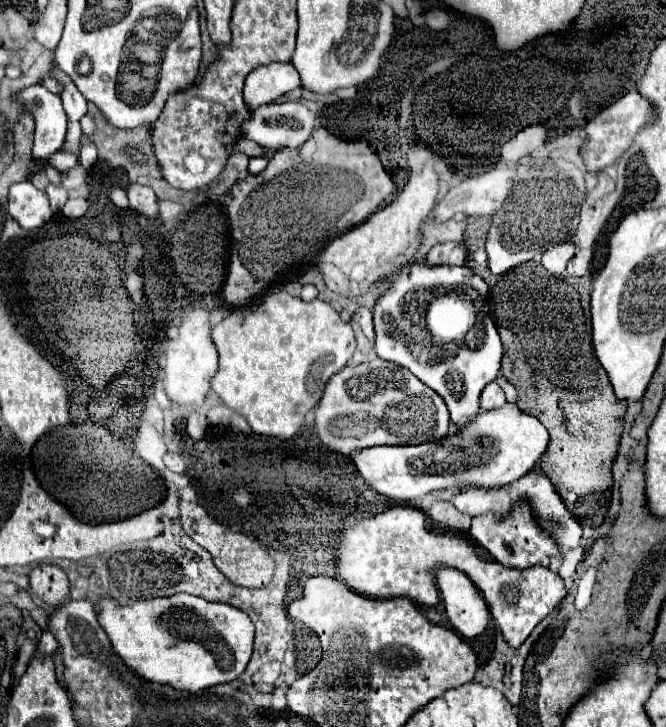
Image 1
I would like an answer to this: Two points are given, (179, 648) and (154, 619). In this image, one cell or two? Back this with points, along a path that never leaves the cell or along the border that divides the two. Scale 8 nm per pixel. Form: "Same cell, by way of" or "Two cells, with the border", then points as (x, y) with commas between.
Same cell, by way of (162, 653)

